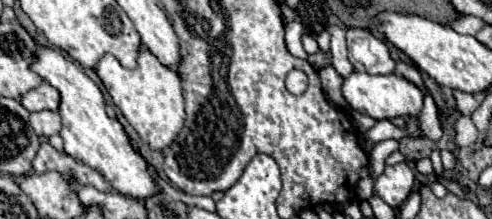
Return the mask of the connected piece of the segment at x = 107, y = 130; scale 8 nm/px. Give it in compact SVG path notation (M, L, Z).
M38 44L30 70L42 76L42 80L54 86L62 96L58 106L58 116L62 120L60 136L64 140L64 150L72 158L80 158L82 164L102 172L106 180L114 186L114 190L118 190L120 194L130 194L134 198L144 200L152 196L156 190L160 190L156 182L150 178L144 158L132 150L122 124L106 116L104 96L100 88L74 62L66 60L58 50Z

